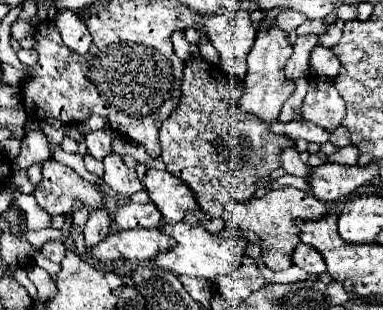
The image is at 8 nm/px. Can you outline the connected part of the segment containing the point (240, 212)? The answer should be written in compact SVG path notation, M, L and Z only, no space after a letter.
M280 187L272 189L262 197L252 197L250 201L244 203L230 203L226 205L222 219L226 229L240 229L240 231L252 231L260 237L260 251L262 251L262 261L268 269L272 271L284 271L292 265L292 251L300 243L298 239L298 225L294 223L296 219L320 219L326 213L326 205L312 197L310 193L304 193L296 187Z

